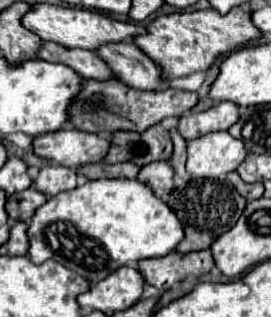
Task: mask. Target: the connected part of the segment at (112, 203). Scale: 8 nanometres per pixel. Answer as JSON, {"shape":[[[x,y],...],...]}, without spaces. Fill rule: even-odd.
{"shape":[[[124,177],[86,181],[84,185],[80,185],[76,189],[50,197],[32,215],[26,233],[28,233],[28,241],[30,241],[28,257],[32,263],[38,265],[40,261],[52,259],[52,261],[76,271],[78,275],[88,279],[92,285],[102,281],[106,275],[110,275],[118,267],[136,265],[136,261],[140,261],[140,259],[162,257],[162,255],[174,251],[174,247],[184,237],[182,225],[178,223],[178,217],[170,211],[170,207],[166,207],[166,203],[160,201],[158,197],[154,197],[154,193],[150,193],[150,189],[146,185],[142,185],[138,179],[124,179]],[[56,221],[66,221],[66,223],[72,223],[74,227],[52,227],[52,239],[46,239],[46,227]]]}

